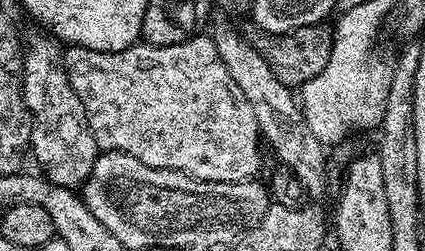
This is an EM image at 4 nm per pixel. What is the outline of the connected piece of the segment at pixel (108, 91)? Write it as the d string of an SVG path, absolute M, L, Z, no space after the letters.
M197 33L191 39L184 39L182 43L162 47L138 41L132 47L122 51L96 51L86 47L70 46L63 55L65 71L69 75L71 89L75 89L79 101L83 101L89 118L89 128L93 130L93 136L101 151L126 151L131 157L143 161L143 165L151 165L168 171L181 171L184 175L191 176L192 179L202 179L212 183L241 183L244 179L253 179L256 171L261 167L261 147L263 151L261 131L257 128L255 109L251 109L251 101L243 97L243 89L239 89L231 73L227 73L227 65L223 65L212 38L208 34L201 34L205 33Z

